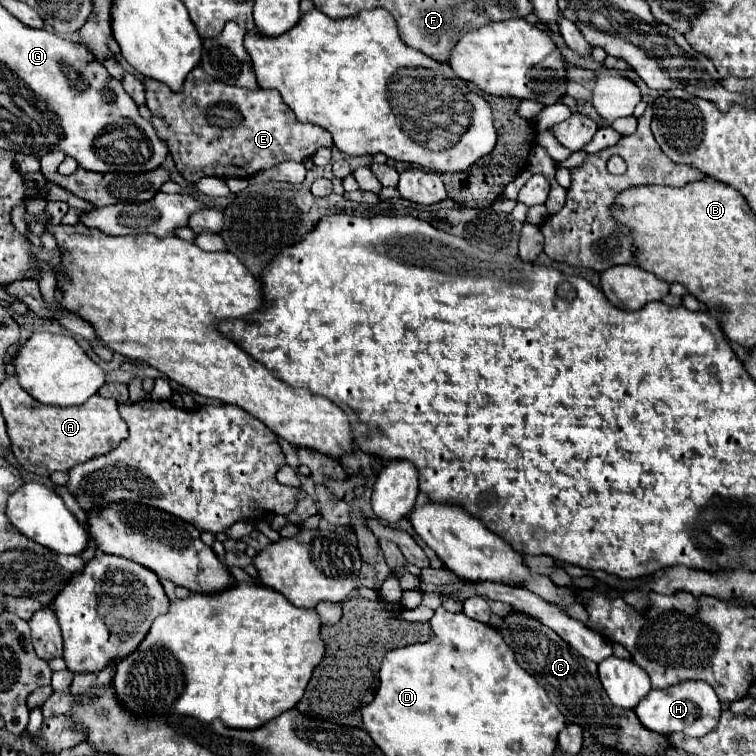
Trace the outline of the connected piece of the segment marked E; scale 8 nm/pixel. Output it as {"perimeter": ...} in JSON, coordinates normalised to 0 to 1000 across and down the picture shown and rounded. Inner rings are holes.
{"perimeter":[[[258,89],[239,123],[229,123],[205,104],[192,104],[194,142],[202,149],[202,168],[221,189],[234,224],[250,242],[266,234],[335,234],[374,213],[401,213],[422,194],[440,194],[438,176],[414,163],[393,160],[364,118],[319,118],[279,107],[276,99]]]}

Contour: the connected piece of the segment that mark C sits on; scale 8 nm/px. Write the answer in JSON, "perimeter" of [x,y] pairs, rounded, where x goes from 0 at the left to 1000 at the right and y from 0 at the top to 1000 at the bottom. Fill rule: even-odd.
{"perimeter":[[[676,808],[665,816],[665,829],[660,835],[673,858],[679,858],[684,877],[713,901],[713,906],[726,917],[726,925],[737,930],[753,956],[790,962],[792,980],[819,993],[845,993],[856,999],[869,999],[877,988],[885,988],[880,972],[853,964],[837,938],[819,938],[806,927],[790,893],[790,877],[769,869],[731,832],[721,829],[716,821],[689,808]]]}

